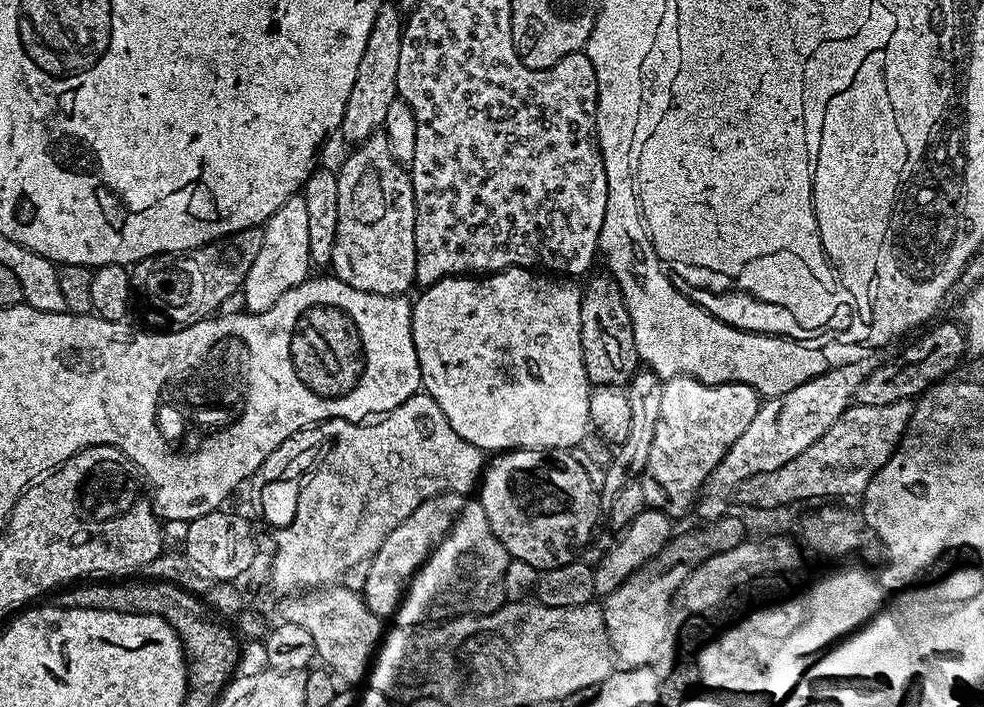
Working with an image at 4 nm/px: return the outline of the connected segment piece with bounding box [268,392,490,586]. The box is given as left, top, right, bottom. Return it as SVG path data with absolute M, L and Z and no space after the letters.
M423 392L404 400L383 418L327 421L324 435L324 445L318 452L320 457L304 477L297 479L292 522L274 534L276 556L268 571L276 581L284 584L305 586L339 579L345 571L357 567L360 560L365 561L376 553L391 526L404 518L427 494L445 486L461 491L481 489L489 471L489 449L460 436L438 404Z

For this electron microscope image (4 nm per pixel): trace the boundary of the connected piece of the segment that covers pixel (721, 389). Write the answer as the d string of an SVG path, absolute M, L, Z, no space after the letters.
M677 374L659 389L654 410L654 442L650 446L650 462L638 477L638 491L644 510L660 512L673 526L693 523L700 510L708 482L728 451L733 451L740 428L754 407L753 389L734 380L698 380Z

